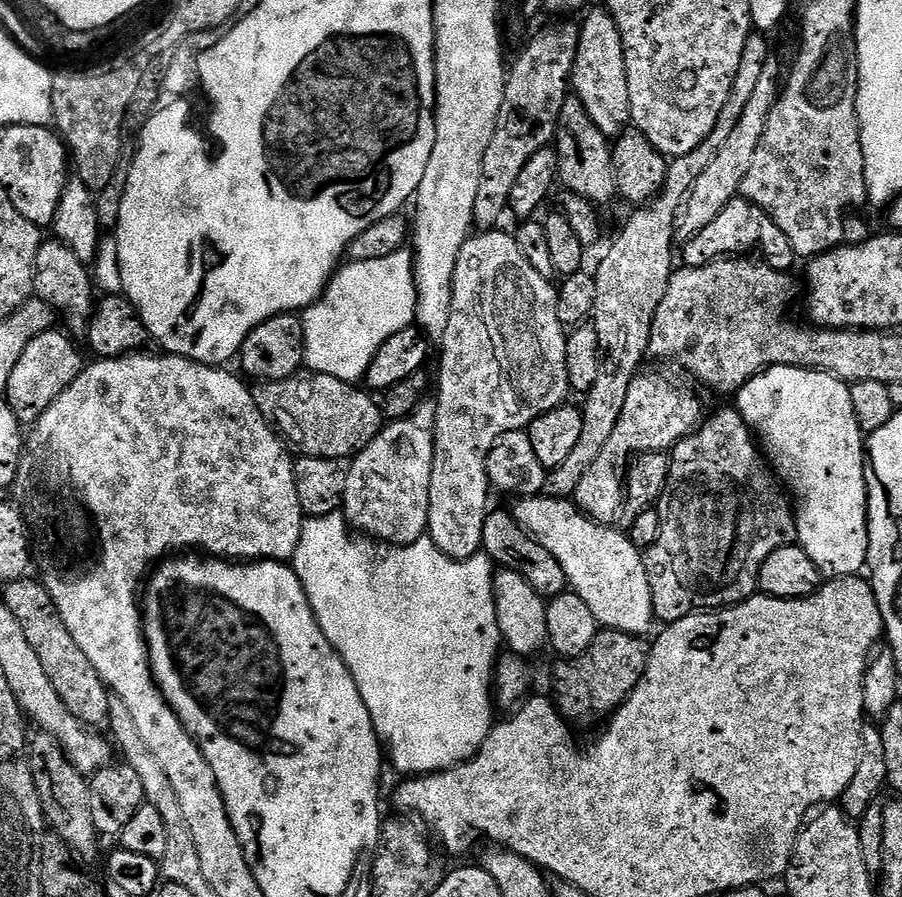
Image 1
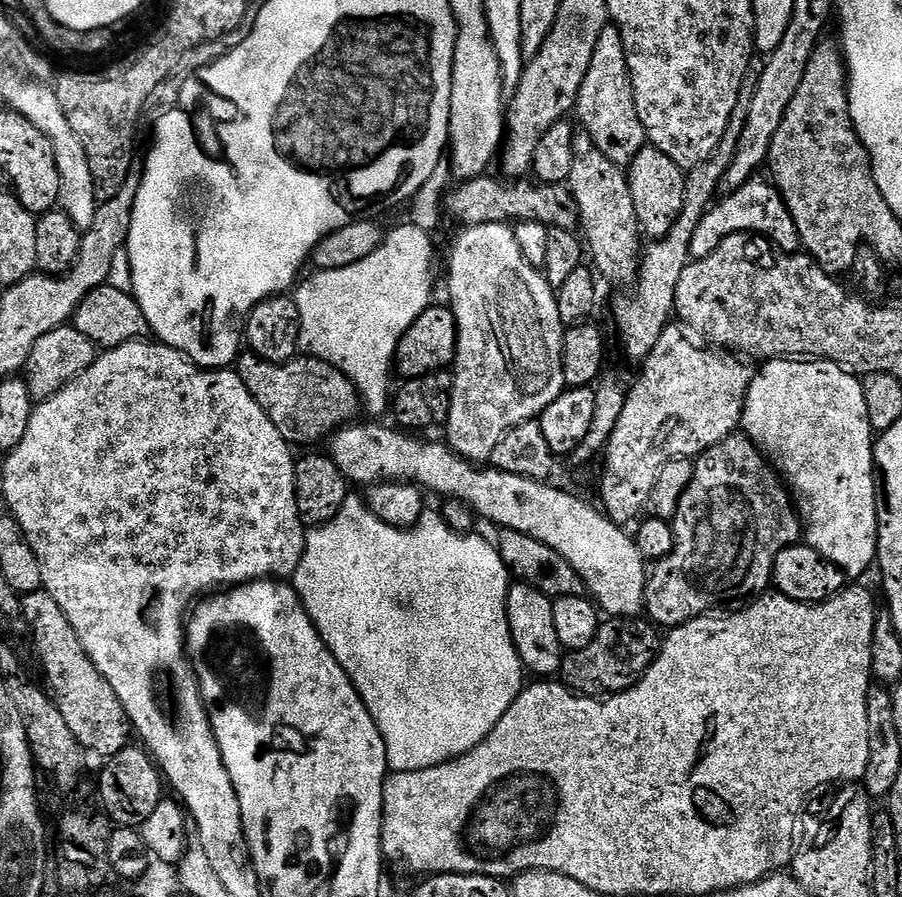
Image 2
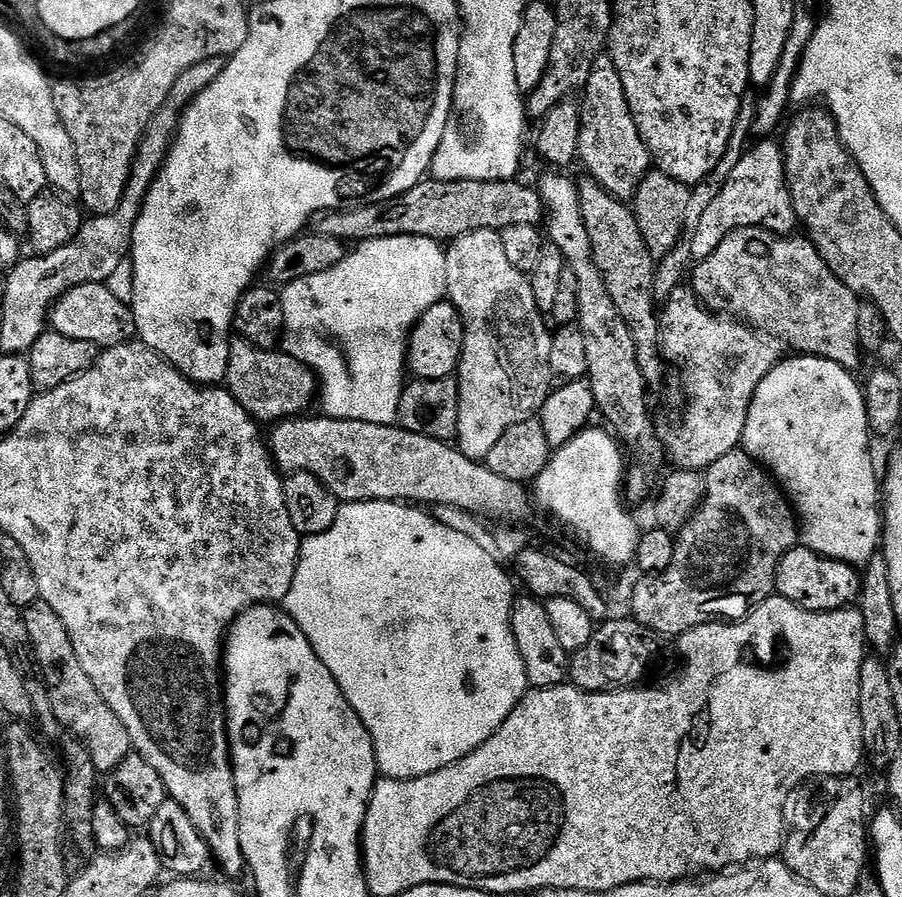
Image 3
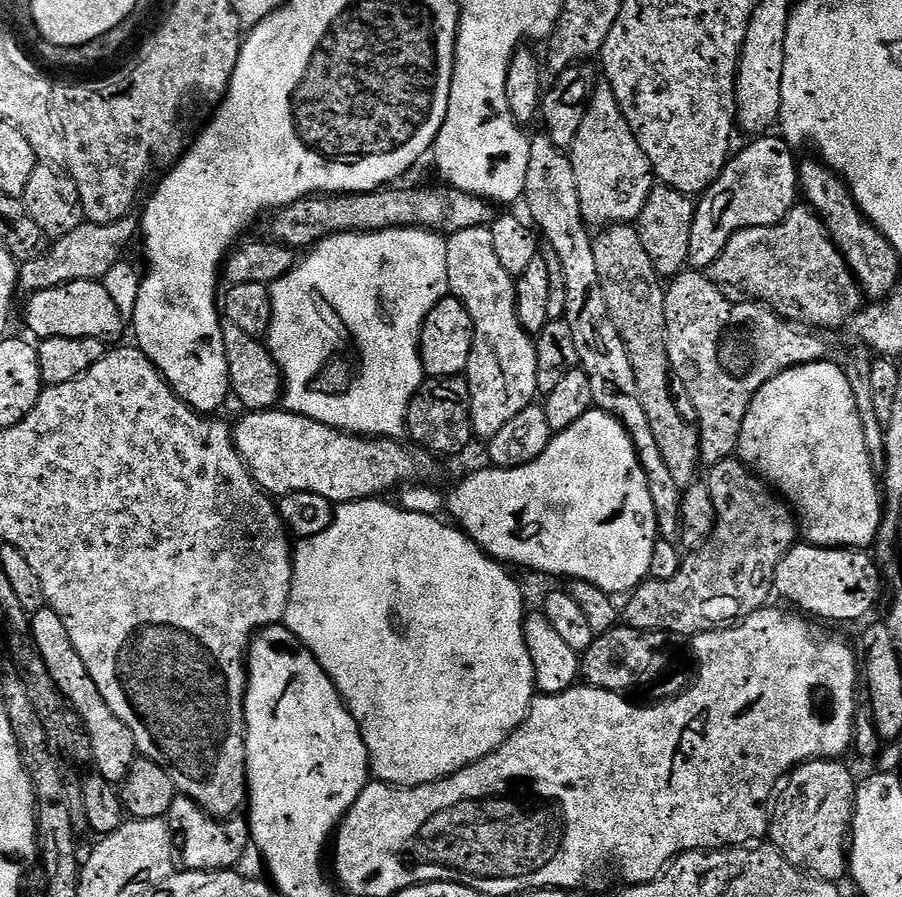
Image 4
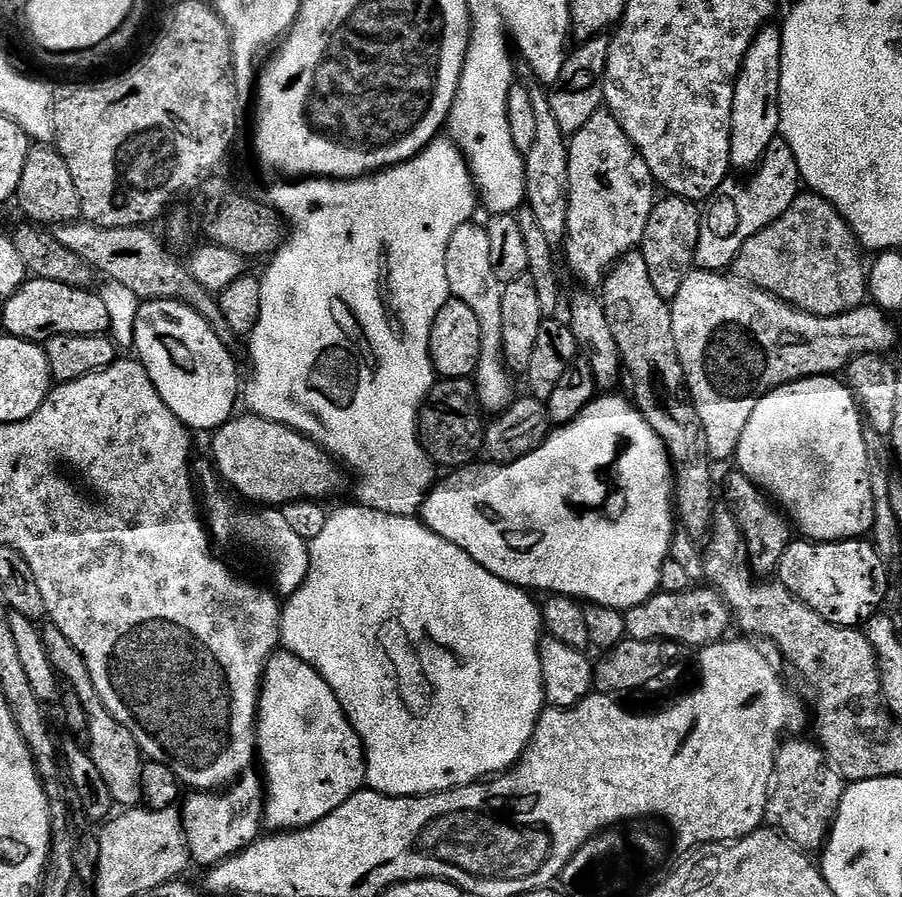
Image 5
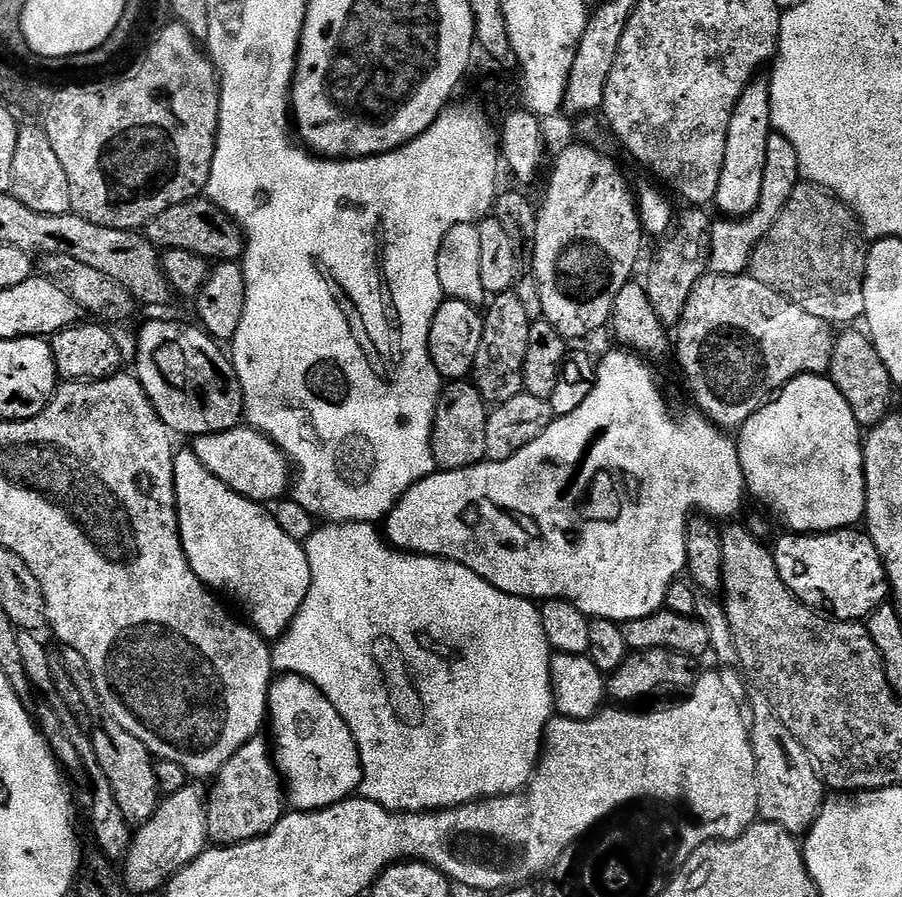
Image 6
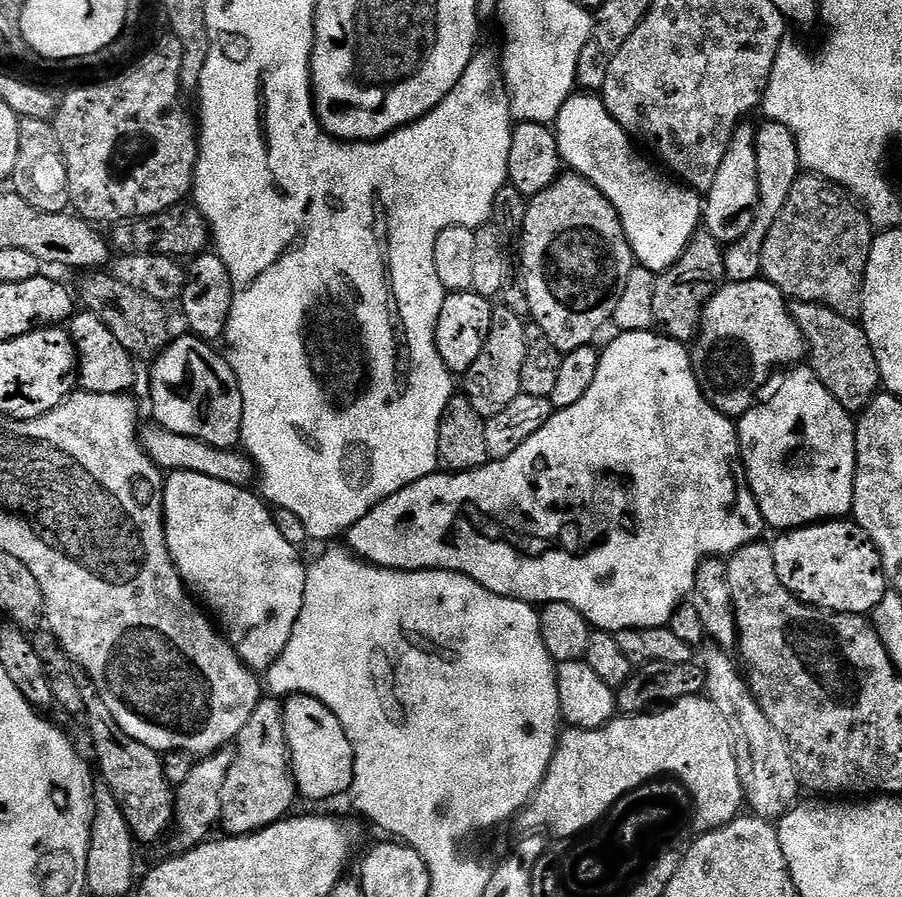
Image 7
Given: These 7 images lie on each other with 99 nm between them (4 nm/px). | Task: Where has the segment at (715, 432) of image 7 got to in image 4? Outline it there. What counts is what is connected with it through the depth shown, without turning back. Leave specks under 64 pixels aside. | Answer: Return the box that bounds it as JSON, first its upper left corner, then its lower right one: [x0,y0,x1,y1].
[446,410,658,594]

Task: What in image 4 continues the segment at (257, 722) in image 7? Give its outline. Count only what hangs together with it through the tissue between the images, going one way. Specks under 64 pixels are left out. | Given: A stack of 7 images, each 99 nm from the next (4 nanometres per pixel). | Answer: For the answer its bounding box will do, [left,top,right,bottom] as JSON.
[166,794,250,872]

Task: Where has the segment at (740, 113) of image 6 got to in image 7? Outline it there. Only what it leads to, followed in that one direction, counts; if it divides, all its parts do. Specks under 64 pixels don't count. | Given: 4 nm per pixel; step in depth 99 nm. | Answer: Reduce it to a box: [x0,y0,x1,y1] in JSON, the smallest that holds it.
[703,122,759,246]

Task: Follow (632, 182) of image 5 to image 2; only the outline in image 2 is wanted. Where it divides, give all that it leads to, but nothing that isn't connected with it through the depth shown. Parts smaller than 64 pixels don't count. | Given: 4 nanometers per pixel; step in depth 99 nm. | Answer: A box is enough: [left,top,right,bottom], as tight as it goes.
[574,27,646,166]

